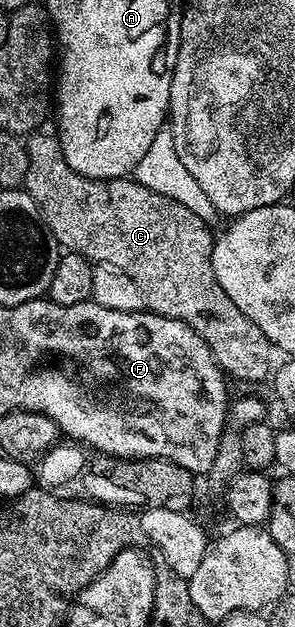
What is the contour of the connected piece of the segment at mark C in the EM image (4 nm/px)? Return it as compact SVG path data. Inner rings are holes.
M33 133L27 136L30 169L26 169L26 181L24 182L23 190L27 191L28 196L34 201L34 205L38 205L40 215L46 221L52 236L60 242L61 248L64 251L73 251L79 255L84 255L87 259L91 259L93 264L109 263L110 265L118 265L118 269L122 269L122 273L126 273L132 278L134 285L138 285L138 289L142 289L142 297L147 310L153 311L156 315L165 315L190 325L190 329L194 329L194 333L198 333L202 337L202 341L206 341L206 345L212 350L212 356L216 358L216 364L218 364L225 376L231 377L233 380L235 380L234 378L241 379L244 383L256 383L259 379L264 378L264 380L267 380L270 375L268 362L271 361L272 355L274 356L274 348L262 333L262 329L258 329L258 325L254 325L254 321L250 321L250 317L246 317L246 313L242 313L242 309L238 309L238 305L234 305L234 301L230 301L230 297L226 297L226 293L222 293L222 285L218 285L218 277L214 277L214 269L212 268L214 235L213 232L208 232L211 231L209 224L204 223L202 217L194 217L194 213L190 213L190 209L186 209L186 205L178 205L178 201L170 201L170 197L162 197L162 193L154 193L154 189L146 189L146 185L137 183L135 178L91 179L85 175L80 175L74 169L70 169L66 157L62 153L59 138L55 134L44 134Z

